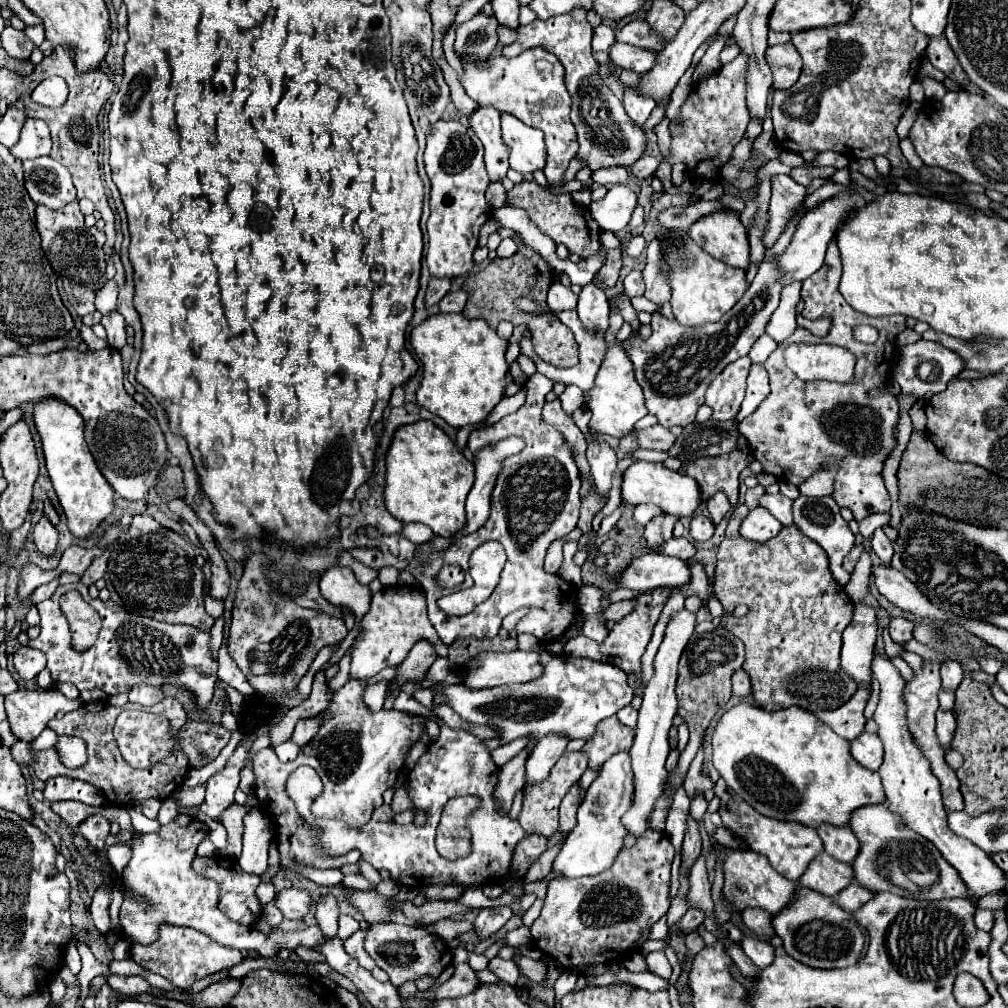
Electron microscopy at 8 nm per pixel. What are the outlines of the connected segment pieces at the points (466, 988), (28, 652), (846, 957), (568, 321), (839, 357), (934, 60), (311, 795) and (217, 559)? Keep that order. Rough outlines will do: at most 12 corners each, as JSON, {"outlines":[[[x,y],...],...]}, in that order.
{"outlines":[[[457,947],[457,969],[435,989],[435,999],[463,997],[479,985],[467,963],[469,951]],[[19,647],[13,663],[21,679],[35,679],[45,669],[39,649]],[[803,885],[771,925],[809,967],[855,965],[863,929]],[[575,309],[555,317],[573,331],[579,363],[555,369],[533,359],[553,383],[589,391],[605,353],[603,335],[587,333]],[[791,345],[803,381],[853,381],[855,357],[835,345]],[[945,35],[927,45],[927,59],[961,87],[967,75]],[[295,769],[287,793],[305,821],[315,823],[311,805],[321,795],[319,775]],[[207,539],[211,559],[211,595],[225,599],[231,583],[227,561],[213,539]]]}

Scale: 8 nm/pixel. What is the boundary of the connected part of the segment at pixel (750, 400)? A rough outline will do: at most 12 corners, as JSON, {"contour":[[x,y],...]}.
{"contour":[[751,369],[737,415],[743,421],[769,395],[769,373]]}

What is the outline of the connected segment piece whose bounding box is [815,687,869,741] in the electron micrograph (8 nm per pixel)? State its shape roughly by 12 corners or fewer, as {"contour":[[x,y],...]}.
{"contour":[[861,687],[843,707],[815,711],[821,723],[851,741],[863,733],[869,689]]}

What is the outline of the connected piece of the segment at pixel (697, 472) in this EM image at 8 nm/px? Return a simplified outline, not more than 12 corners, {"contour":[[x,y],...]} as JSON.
{"contour":[[749,449],[683,463],[679,473],[699,483],[707,501],[723,491],[737,505],[739,475]]}

